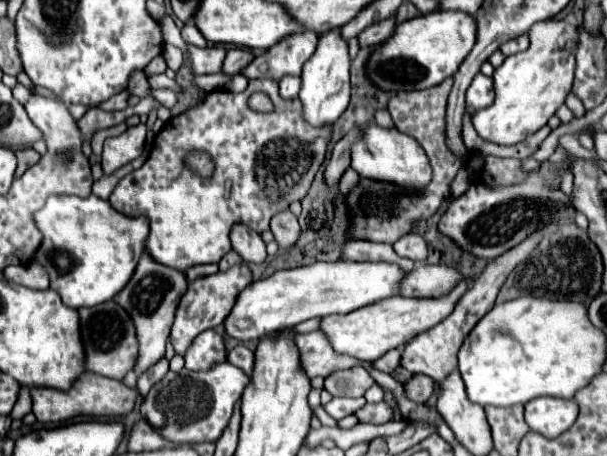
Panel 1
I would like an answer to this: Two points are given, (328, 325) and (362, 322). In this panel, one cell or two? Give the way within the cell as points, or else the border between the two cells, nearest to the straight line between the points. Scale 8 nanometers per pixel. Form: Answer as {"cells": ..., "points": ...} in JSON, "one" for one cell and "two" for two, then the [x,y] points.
{"cells":"one","points":[[345,328]]}

